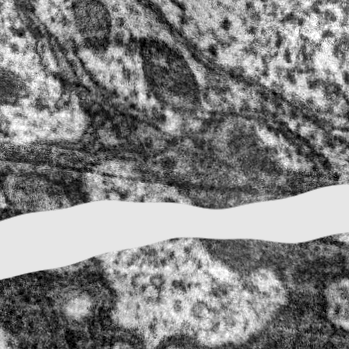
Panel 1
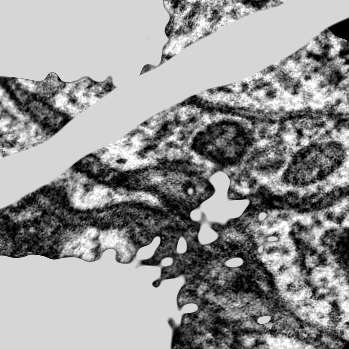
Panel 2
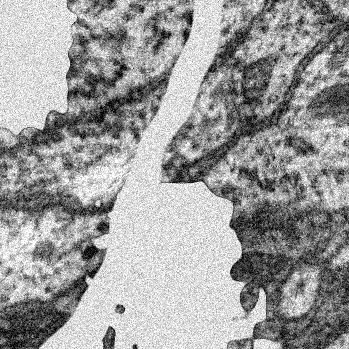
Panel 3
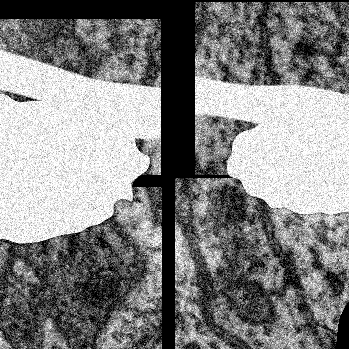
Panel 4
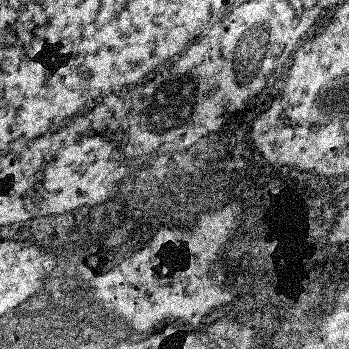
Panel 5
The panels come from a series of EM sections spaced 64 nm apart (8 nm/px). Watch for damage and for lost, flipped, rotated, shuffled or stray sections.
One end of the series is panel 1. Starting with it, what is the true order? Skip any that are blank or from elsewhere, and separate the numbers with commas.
1, 5, 2, 4, 3

